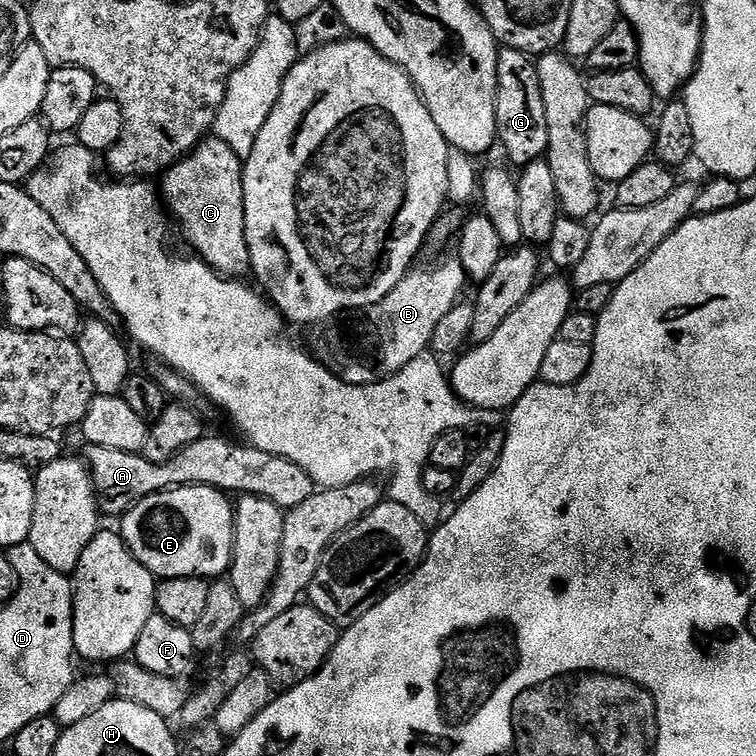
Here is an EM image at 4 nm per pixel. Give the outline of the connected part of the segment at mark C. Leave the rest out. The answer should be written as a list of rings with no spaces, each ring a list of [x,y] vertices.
[[[205,138],[191,154],[163,173],[161,180],[158,192],[163,207],[175,223],[180,223],[180,232],[188,239],[191,251],[226,278],[247,277],[252,263],[246,246],[242,157],[226,142]]]

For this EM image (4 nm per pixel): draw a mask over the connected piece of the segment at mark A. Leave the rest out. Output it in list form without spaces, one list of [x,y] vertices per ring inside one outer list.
[[[206,434],[161,464],[150,462],[139,452],[127,453],[107,446],[88,444],[86,463],[92,469],[96,482],[96,500],[100,504],[101,513],[105,517],[123,517],[142,498],[155,492],[167,492],[169,488],[185,488],[187,484],[219,488],[225,494],[236,492],[240,496],[266,498],[274,502],[274,506],[285,510],[302,506],[302,502],[306,502],[306,498],[318,490],[318,485],[310,478],[310,474],[306,474],[302,466],[294,466],[290,458],[282,458],[278,454],[270,454],[247,442],[236,440]]]

